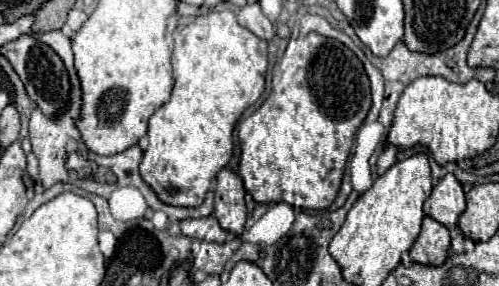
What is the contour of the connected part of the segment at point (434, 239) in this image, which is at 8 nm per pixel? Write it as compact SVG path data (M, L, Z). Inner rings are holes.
M425 216L421 234L415 240L409 256L413 262L423 266L441 266L449 256L449 242L449 230L433 218Z

